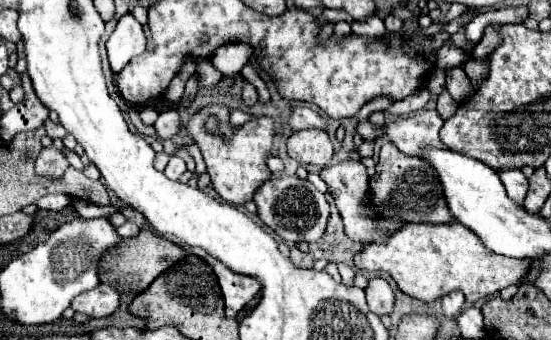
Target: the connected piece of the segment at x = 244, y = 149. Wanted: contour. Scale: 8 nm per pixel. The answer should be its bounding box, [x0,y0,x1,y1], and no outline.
[185,104,275,204]

